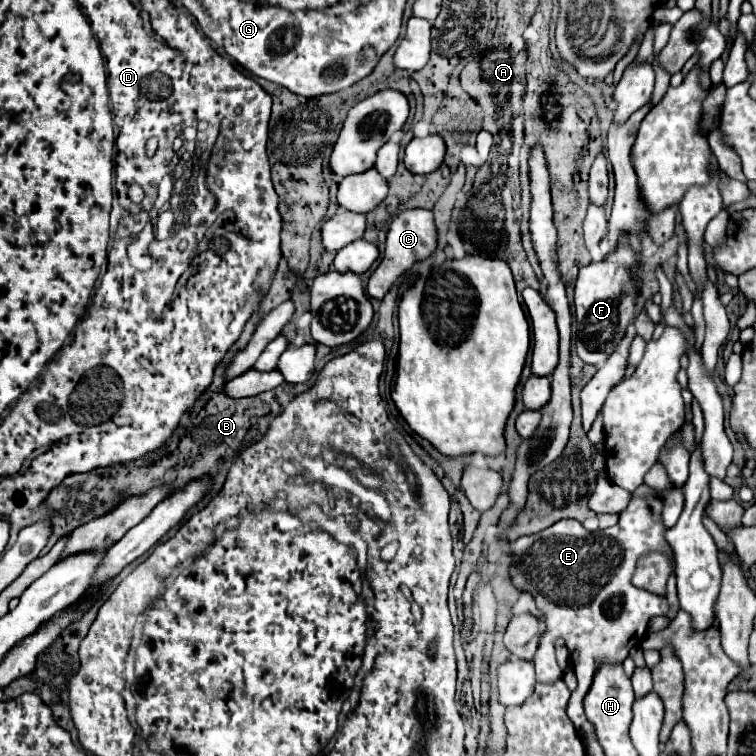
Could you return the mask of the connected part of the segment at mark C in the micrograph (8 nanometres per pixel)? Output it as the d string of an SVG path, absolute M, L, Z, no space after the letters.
M414 208L414 210L404 210L400 212L386 234L386 252L384 258L380 260L380 264L376 266L376 270L370 274L368 280L368 294L372 298L382 300L384 294L390 290L390 286L394 284L394 280L408 270L414 262L428 258L432 252L436 250L436 226L434 226L434 218L430 210L422 210L422 208Z

